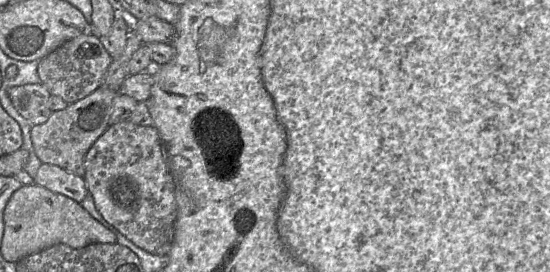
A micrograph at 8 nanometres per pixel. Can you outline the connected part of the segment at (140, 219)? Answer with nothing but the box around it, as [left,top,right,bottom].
[84,120,177,256]

